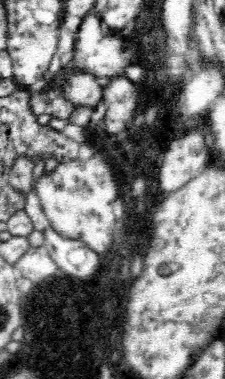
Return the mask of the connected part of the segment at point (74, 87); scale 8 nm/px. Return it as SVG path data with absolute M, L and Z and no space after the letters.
M75 74L64 83L64 94L74 108L87 108L92 112L101 103L101 87L93 76Z

